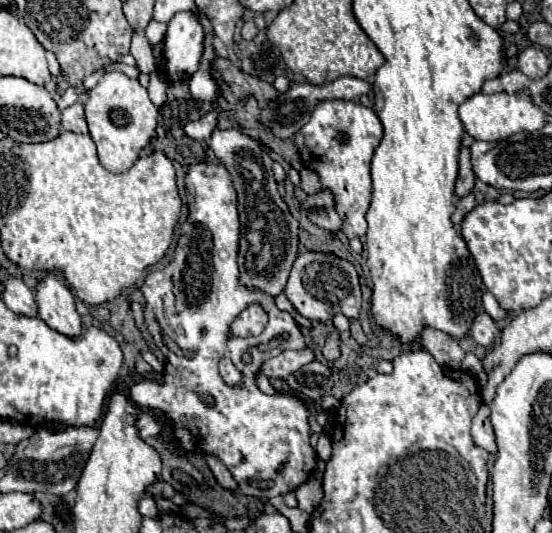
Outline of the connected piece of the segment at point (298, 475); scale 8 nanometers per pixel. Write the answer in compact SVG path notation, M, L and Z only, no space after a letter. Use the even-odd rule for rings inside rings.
M193 164L185 176L185 194L189 216L181 224L179 236L179 250L175 250L173 260L161 268L151 272L145 278L140 288L145 300L145 324L157 348L161 348L167 356L165 380L157 384L153 380L141 380L129 388L129 398L139 408L149 408L161 412L175 424L175 438L185 452L195 454L211 454L219 458L227 470L233 474L237 484L241 486L243 494L255 496L259 500L267 500L277 494L293 492L297 486L309 480L315 464L317 454L309 444L309 408L307 404L295 394L265 394L257 388L255 376L265 360L281 354L283 350L301 350L307 346L305 336L297 322L291 318L289 312L281 312L273 296L267 292L257 292L255 288L245 288L239 282L239 268L237 268L237 252L239 252L239 216L237 216L237 194L231 182L229 172L223 164ZM249 302L261 302L269 312L269 324L259 336L231 336L229 328L231 322L245 310ZM287 336L275 348L263 350L263 344L271 342L273 338ZM227 356L233 364L243 372L245 386L243 388L229 388L221 374L219 374L219 360Z

